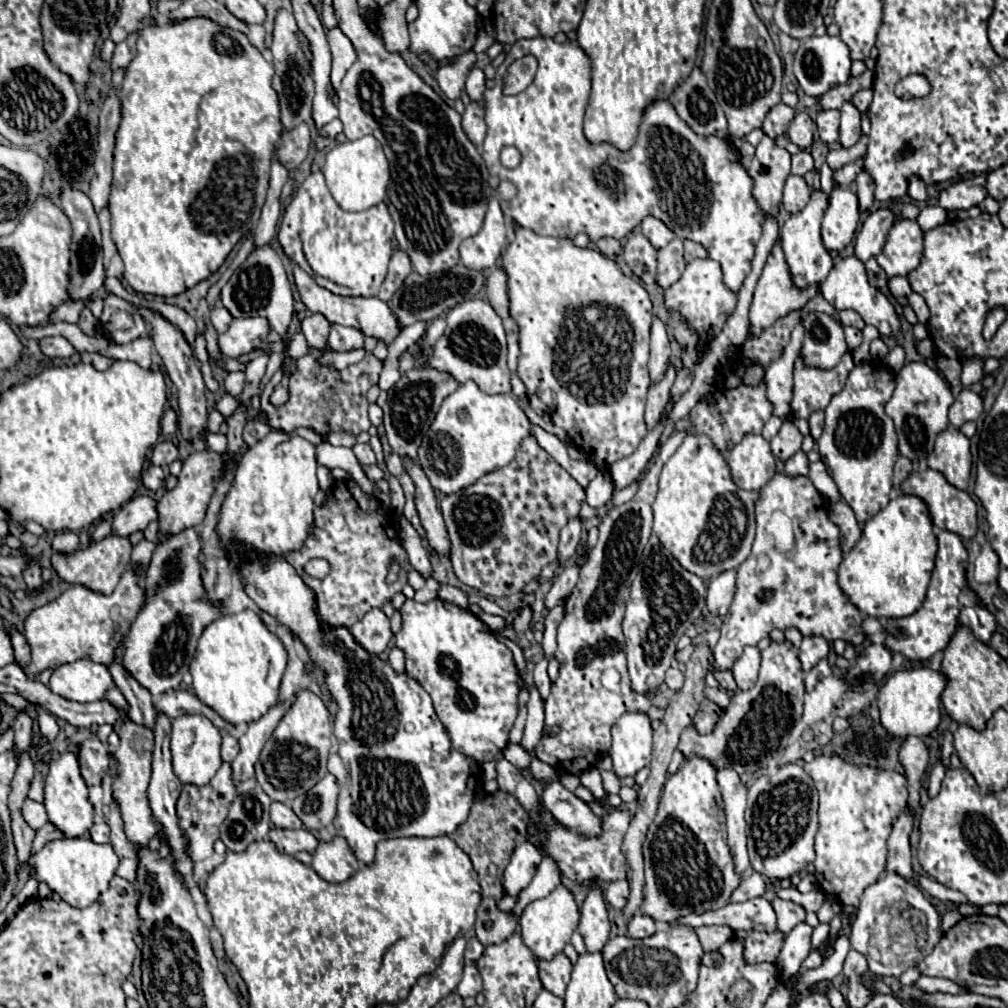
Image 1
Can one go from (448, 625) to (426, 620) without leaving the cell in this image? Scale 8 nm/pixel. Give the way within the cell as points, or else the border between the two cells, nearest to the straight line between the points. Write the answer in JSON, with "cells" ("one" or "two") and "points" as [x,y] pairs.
{"cells":"one","points":[[437,625]]}

